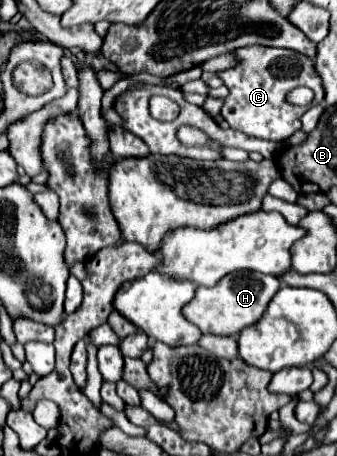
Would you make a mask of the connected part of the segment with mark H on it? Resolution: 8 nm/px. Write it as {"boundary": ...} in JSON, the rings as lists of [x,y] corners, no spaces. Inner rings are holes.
{"boundary":[[[234,271],[214,287],[198,287],[196,299],[184,307],[184,317],[198,325],[202,333],[238,335],[244,327],[254,325],[262,317],[278,289],[280,281],[272,275],[260,275],[256,271]]]}

